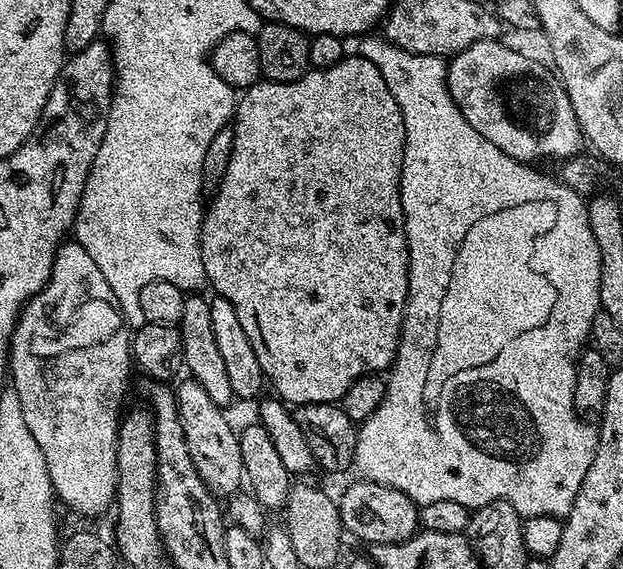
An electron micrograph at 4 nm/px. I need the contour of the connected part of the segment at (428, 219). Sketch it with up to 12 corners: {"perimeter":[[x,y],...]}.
{"perimeter":[[385,36],[402,334],[359,478],[565,519],[587,198]]}

